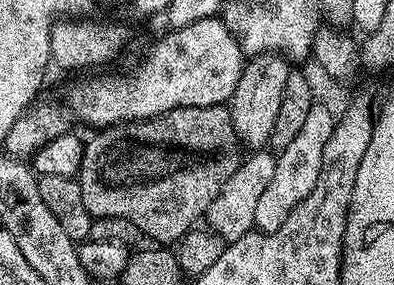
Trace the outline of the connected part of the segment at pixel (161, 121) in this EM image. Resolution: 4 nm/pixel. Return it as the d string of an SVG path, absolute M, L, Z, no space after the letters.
M221 104L174 108L152 120L132 120L94 135L86 141L77 177L85 210L93 218L125 218L146 239L151 239L148 241L159 246L174 245L206 217L213 198L221 194L225 182L237 174L241 163L241 145L233 130L231 109Z

